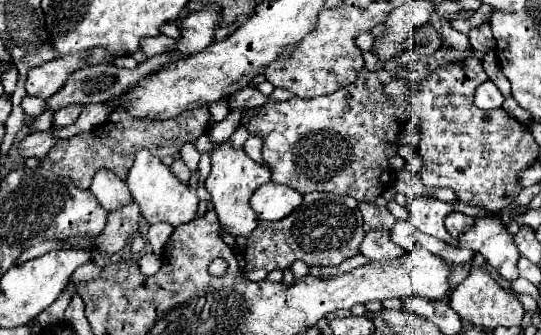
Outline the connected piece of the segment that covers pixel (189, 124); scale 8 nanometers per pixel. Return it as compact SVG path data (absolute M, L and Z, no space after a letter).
M123 107L115 109L107 123L99 125L97 129L89 131L89 133L81 133L73 139L67 141L57 141L51 151L43 157L41 167L53 171L55 175L61 177L69 177L73 179L73 183L77 183L77 187L87 189L91 187L93 175L101 169L109 169L115 175L119 175L123 181L127 179L127 171L133 165L135 153L139 149L149 149L153 155L157 155L159 159L163 157L173 157L175 153L179 153L181 145L185 145L187 141L195 141L203 131L207 121L211 119L211 113L207 107L201 109L193 109L189 113L181 113L169 121L149 121L149 119L135 119L133 115L129 115Z

